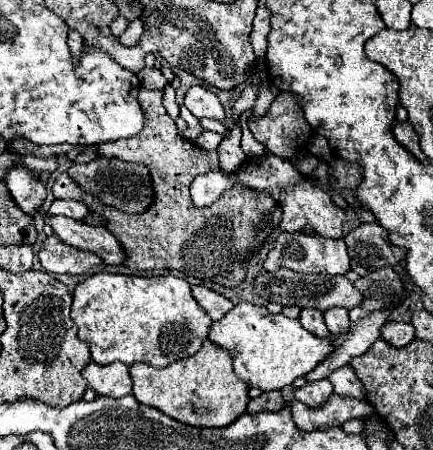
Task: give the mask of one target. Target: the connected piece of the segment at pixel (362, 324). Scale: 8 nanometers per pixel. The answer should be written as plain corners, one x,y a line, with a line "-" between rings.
352,308
350,310
350,328
334,338
334,350
332,354
322,360
310,374
306,374
306,380
320,380
328,378
328,374
340,366
350,364
352,358
364,354
378,338
380,338
380,328
388,322
392,310
376,310
376,312
366,312
362,308

